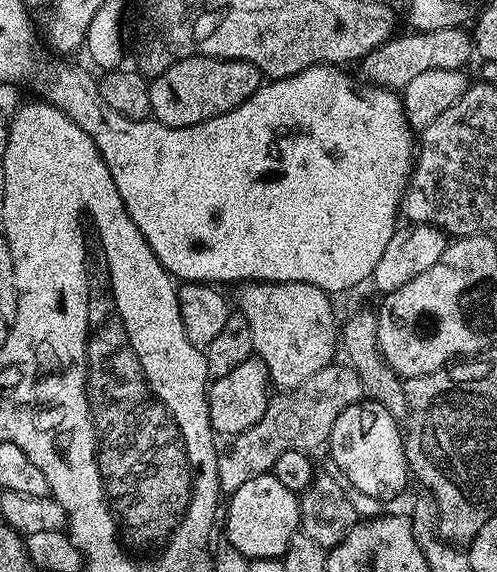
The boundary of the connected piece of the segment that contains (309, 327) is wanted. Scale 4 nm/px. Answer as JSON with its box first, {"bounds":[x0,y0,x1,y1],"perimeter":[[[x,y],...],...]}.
{"bounds":[238,281,337,389],"perimeter":[[[248,281],[238,288],[238,314],[249,321],[254,354],[265,361],[267,377],[276,388],[290,389],[309,381],[313,373],[328,367],[337,355],[337,319],[332,296],[308,283]]]}

